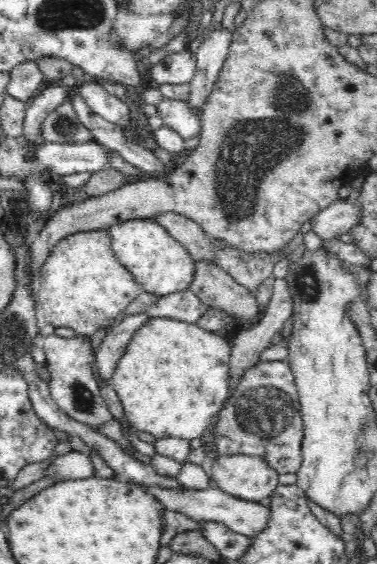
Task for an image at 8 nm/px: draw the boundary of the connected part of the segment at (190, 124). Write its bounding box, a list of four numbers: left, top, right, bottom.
[157,99,201,140]

